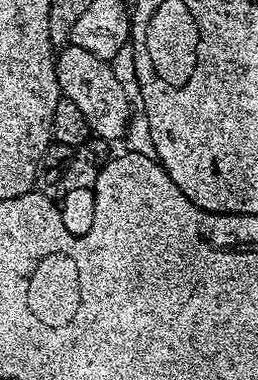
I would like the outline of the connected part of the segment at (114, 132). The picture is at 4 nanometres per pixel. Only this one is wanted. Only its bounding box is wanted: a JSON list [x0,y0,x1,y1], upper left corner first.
[56,44,134,141]

